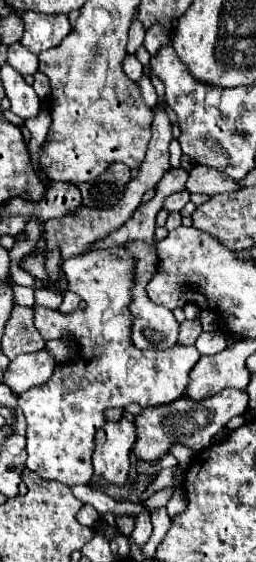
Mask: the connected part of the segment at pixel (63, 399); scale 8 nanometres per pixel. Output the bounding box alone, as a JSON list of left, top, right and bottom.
[19,247,199,485]

